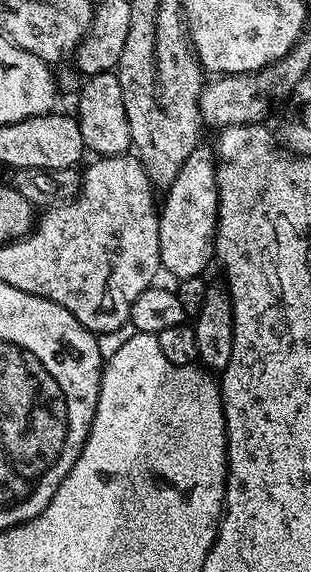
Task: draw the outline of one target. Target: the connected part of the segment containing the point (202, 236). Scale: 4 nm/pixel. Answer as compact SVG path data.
M198 147L183 163L159 205L159 255L161 269L174 279L200 277L215 257L217 236L217 168L212 148Z

